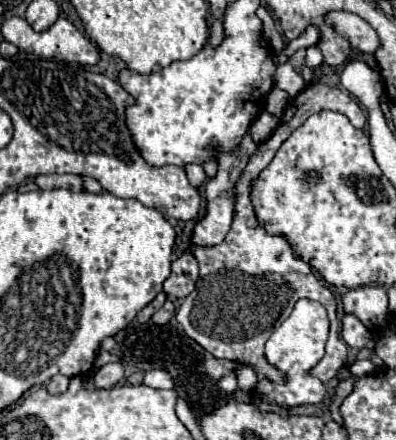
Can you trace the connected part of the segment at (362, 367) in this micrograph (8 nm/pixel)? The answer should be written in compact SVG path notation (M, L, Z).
M364 359L364 361L358 361L356 365L352 365L350 371L352 371L354 377L366 377L374 371L374 363L370 359Z

